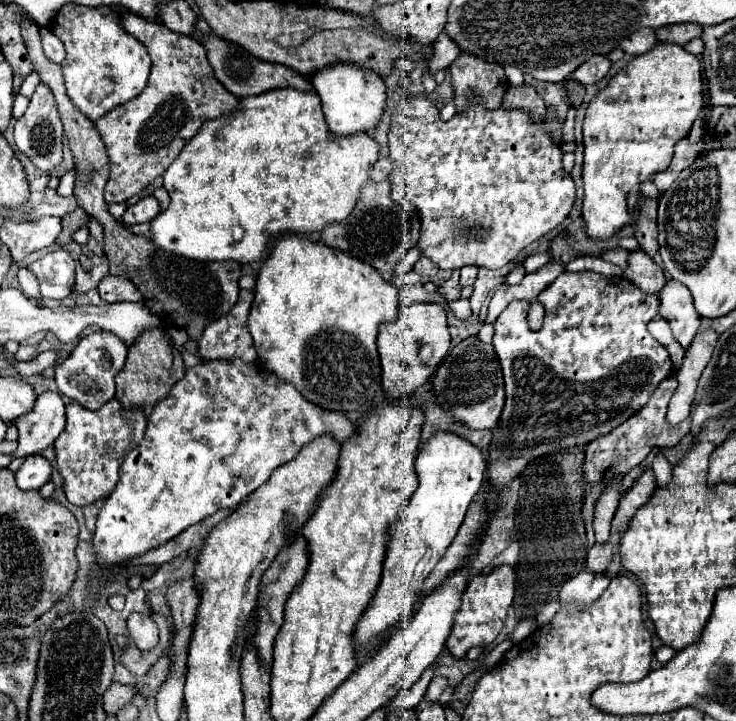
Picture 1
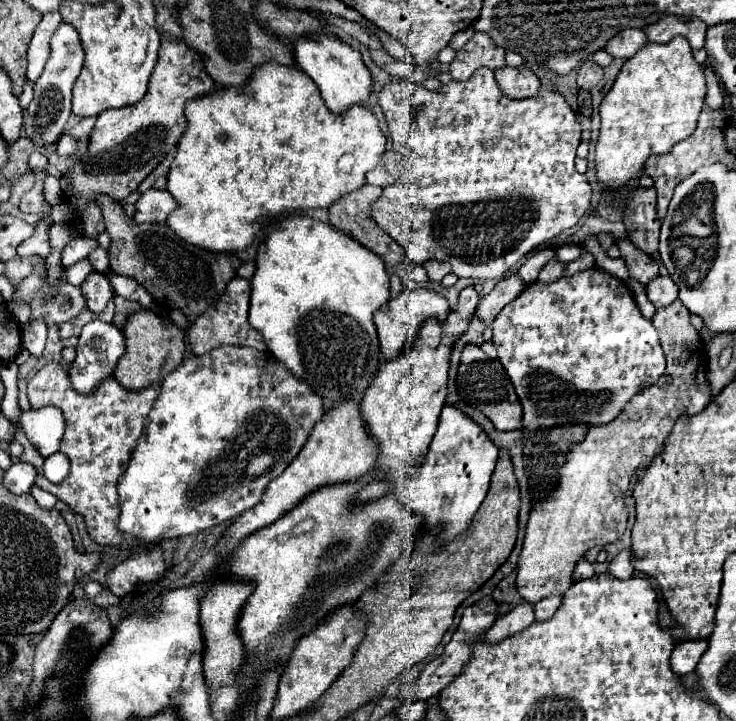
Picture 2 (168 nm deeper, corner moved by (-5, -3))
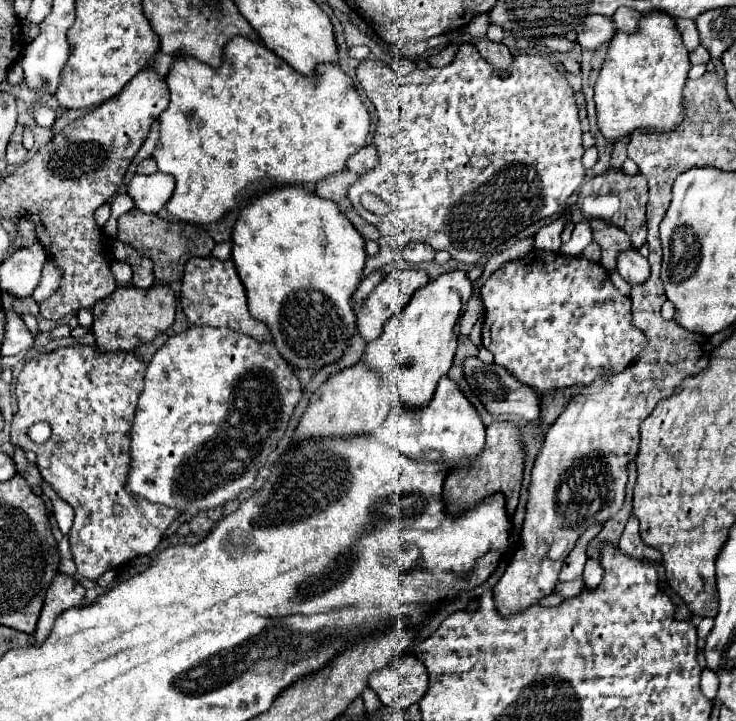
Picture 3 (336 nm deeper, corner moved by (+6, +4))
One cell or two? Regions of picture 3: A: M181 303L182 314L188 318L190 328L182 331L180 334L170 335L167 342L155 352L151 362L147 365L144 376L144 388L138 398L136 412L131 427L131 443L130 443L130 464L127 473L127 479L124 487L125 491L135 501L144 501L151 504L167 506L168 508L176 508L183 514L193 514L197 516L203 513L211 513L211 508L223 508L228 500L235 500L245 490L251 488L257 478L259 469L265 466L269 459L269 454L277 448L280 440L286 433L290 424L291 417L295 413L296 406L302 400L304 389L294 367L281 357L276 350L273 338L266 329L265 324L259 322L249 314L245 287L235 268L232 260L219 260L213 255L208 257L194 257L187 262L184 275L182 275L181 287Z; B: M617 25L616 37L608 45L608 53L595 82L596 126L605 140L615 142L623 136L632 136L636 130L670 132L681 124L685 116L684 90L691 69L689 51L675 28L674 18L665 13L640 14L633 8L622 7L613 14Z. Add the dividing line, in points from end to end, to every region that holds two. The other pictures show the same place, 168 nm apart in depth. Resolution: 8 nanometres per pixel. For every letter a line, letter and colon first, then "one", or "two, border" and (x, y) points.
A: two, border (190, 327), (201, 325), (223, 326), (249, 335), (257, 341), (271, 341)
B: two, border (642, 15), (635, 31), (629, 33), (618, 31)

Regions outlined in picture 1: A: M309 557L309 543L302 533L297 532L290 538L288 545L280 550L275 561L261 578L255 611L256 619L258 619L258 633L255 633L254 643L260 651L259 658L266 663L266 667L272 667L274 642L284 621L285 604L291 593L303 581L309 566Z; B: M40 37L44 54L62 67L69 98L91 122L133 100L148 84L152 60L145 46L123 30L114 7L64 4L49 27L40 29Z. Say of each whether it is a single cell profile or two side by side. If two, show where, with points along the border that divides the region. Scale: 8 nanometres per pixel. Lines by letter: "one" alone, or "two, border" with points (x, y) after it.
A: one
B: two, border (49, 27), (49, 30), (64, 46), (65, 54), (62, 63)

